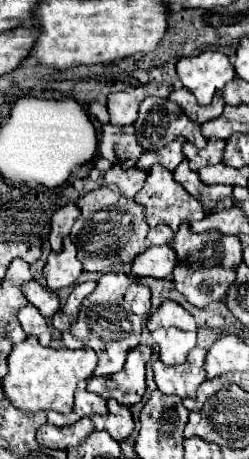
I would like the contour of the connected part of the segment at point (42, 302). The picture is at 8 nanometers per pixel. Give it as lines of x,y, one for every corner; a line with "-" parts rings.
35,280
23,284
23,294
41,312
41,316
45,316
47,320
59,310
59,298
57,298
57,294
47,290
47,288
43,288

